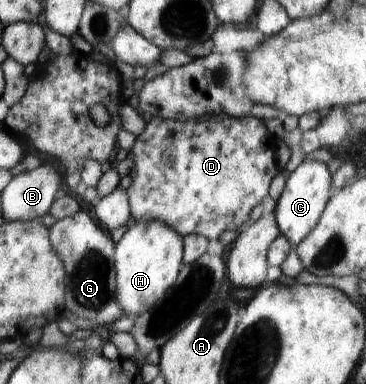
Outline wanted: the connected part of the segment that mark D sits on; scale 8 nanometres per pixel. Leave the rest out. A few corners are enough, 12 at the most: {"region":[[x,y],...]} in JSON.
{"region":[[149,118],[137,222],[238,233],[279,173],[265,120]]}

